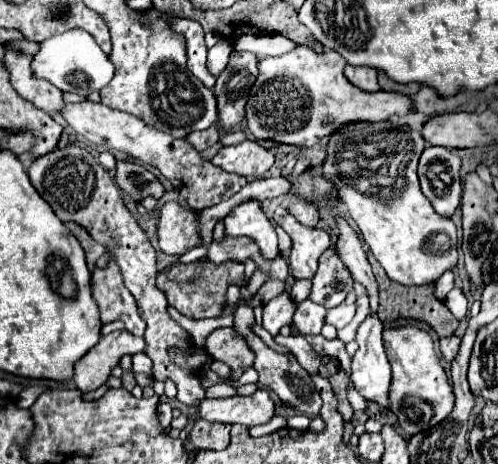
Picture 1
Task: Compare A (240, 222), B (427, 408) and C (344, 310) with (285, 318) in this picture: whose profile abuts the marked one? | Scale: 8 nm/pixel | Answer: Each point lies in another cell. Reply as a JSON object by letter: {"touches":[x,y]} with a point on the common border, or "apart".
{"A":"apart","B":"apart","C":"apart"}

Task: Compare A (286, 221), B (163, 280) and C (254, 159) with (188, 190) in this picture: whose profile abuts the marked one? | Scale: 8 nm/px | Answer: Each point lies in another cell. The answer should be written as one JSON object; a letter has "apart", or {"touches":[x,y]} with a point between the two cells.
{"A":"apart","B":"apart","C":{"touches":[224,169]}}

